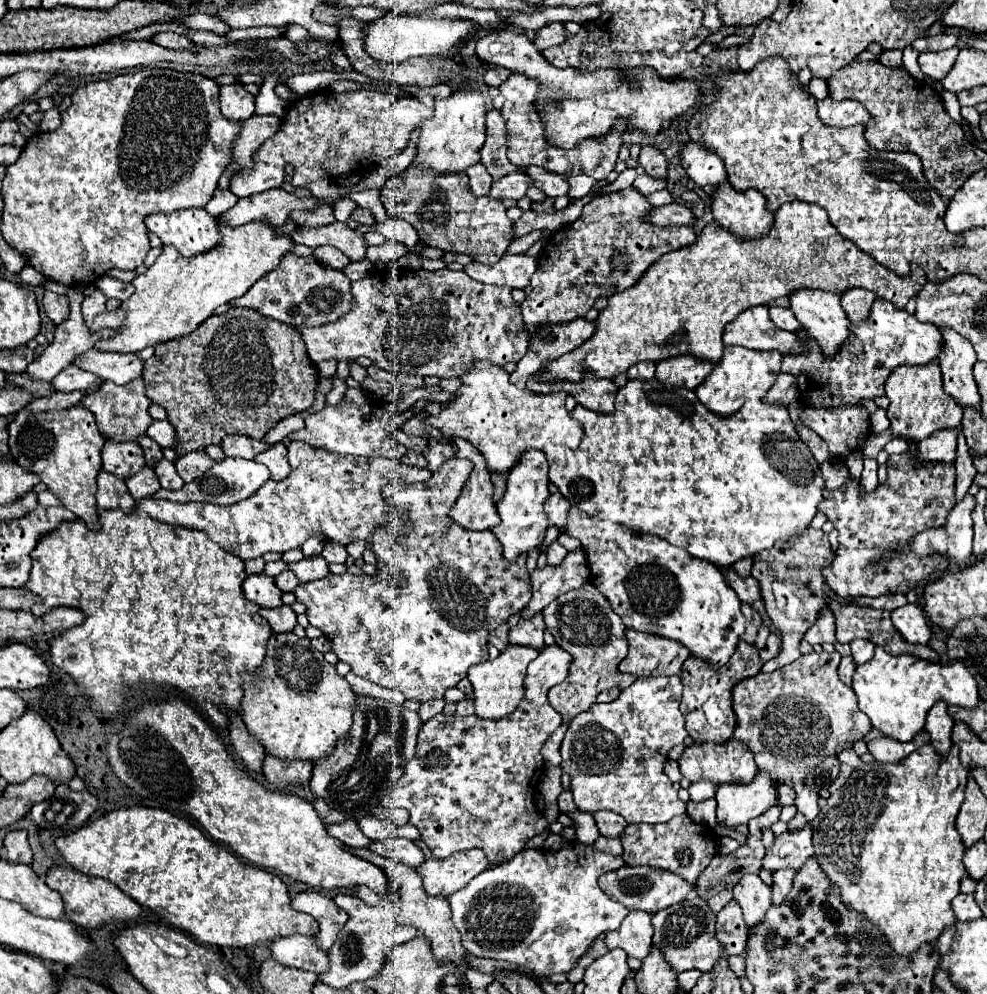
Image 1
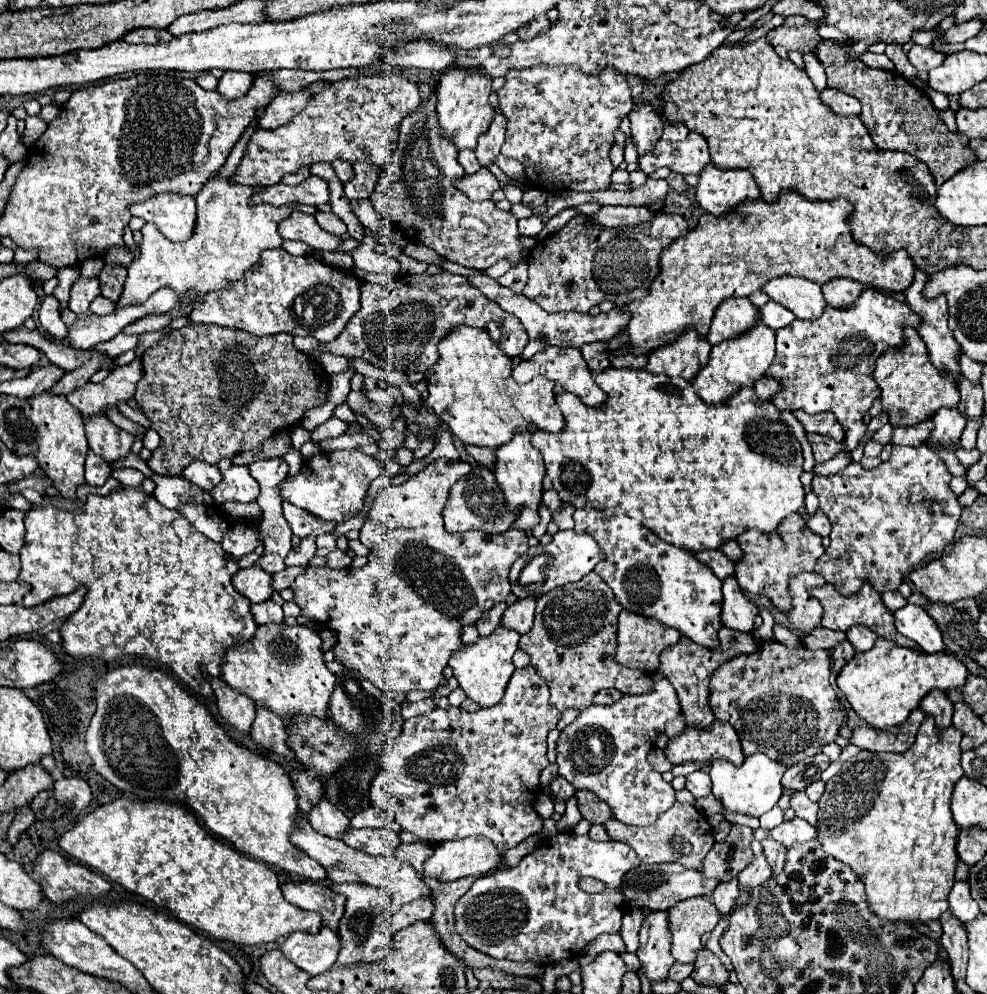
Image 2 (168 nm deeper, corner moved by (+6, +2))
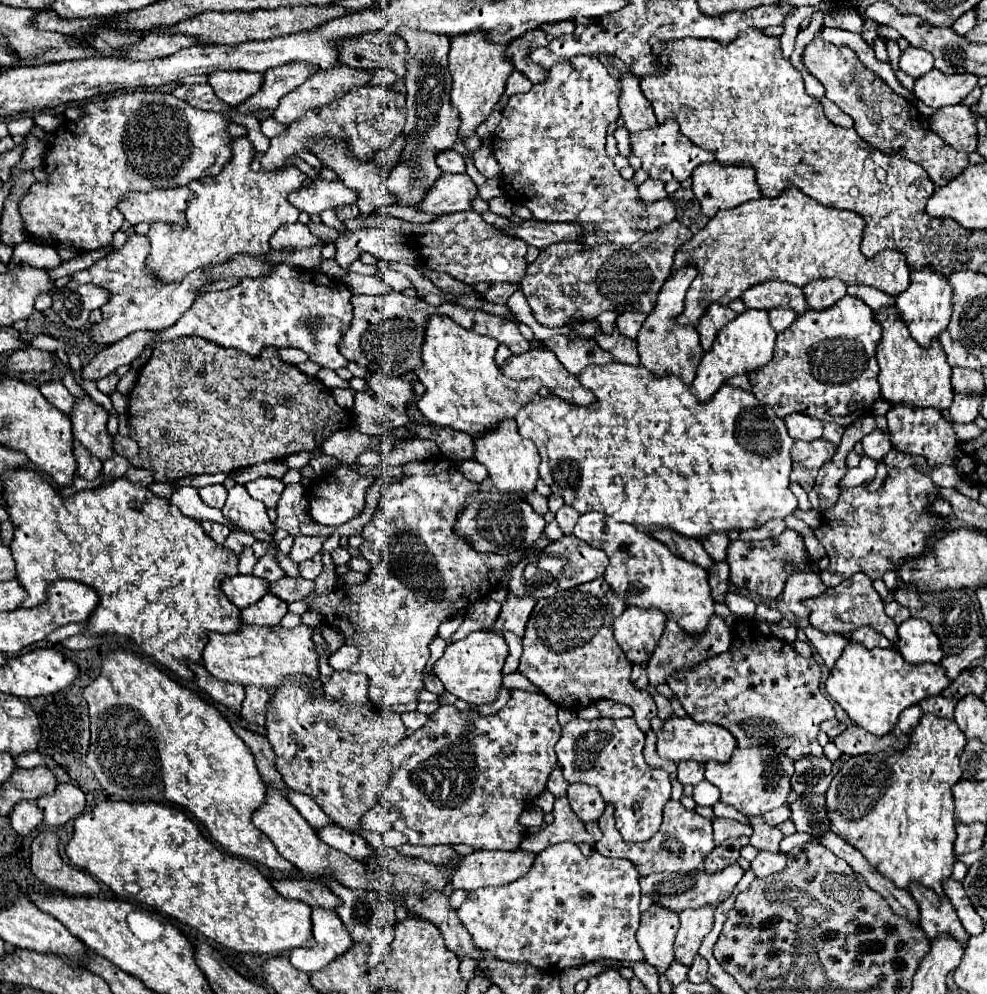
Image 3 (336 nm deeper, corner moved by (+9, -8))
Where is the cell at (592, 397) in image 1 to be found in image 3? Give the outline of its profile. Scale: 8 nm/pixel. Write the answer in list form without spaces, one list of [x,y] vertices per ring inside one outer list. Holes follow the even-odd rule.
[[[530,348],[522,356],[512,356],[506,366],[506,376],[512,380],[540,378],[552,394],[576,406],[592,406],[596,402],[596,396],[590,390],[584,390],[578,376],[568,374],[568,370],[560,366],[558,358],[550,350]]]

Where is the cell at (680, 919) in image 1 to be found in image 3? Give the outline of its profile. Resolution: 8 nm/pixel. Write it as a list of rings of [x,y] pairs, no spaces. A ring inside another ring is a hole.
[[[702,906],[696,910],[680,912],[680,930],[678,930],[676,942],[674,942],[674,956],[680,964],[692,966],[692,960],[698,954],[698,948],[700,948],[704,936],[710,932],[712,924],[714,924],[712,906]]]

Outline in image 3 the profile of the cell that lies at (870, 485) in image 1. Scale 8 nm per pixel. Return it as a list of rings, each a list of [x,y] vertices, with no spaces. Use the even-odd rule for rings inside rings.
[[[874,430],[872,434],[868,434],[864,440],[862,440],[862,448],[864,448],[864,454],[868,458],[874,458],[876,462],[882,460],[882,456],[892,448],[890,444],[890,434],[886,432],[880,432],[880,430]]]

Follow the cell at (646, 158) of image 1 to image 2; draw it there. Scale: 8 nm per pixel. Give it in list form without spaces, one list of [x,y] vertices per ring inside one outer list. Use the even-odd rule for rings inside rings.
[[[637,104],[631,110],[629,120],[631,120],[631,136],[633,136],[633,142],[637,144],[639,154],[651,152],[651,146],[659,140],[663,132],[661,116],[653,110],[653,106]]]

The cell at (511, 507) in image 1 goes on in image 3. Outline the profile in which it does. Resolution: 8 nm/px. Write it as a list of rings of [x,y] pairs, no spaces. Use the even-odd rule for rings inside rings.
[[[506,420],[502,422],[496,430],[490,434],[476,438],[476,460],[488,468],[488,474],[494,482],[494,486],[504,494],[530,494],[536,488],[538,480],[538,464],[540,464],[540,454],[536,446],[530,440],[520,438],[516,422]]]

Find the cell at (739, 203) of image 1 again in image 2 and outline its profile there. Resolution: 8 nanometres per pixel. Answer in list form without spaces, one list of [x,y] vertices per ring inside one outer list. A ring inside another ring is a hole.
[[[715,164],[699,174],[697,202],[709,214],[731,212],[747,198],[759,198],[759,186],[749,170],[719,170]]]

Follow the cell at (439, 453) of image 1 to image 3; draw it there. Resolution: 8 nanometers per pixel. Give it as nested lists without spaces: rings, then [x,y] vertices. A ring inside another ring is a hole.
[[[376,372],[368,378],[370,388],[376,392],[378,398],[382,398],[386,404],[390,404],[396,410],[408,410],[410,400],[414,398],[412,386],[408,380],[402,378],[388,378],[382,372]]]

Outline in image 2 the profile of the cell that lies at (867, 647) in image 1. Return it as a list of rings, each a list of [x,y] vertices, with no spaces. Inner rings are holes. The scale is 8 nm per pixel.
[[[855,624],[847,630],[847,640],[851,640],[851,644],[855,646],[857,652],[867,652],[875,644],[877,634],[873,630],[869,630],[865,624]]]

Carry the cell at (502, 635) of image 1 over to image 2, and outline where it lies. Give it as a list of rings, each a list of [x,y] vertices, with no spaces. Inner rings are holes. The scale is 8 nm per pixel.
[[[499,602],[499,604],[495,604],[491,610],[483,612],[483,616],[475,622],[475,628],[479,630],[481,636],[491,634],[491,632],[501,624],[501,614],[505,612],[505,608],[507,608],[507,604],[505,604],[505,602]]]

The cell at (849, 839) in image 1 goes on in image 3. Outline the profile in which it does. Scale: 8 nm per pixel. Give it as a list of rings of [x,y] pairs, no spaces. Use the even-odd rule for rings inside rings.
[[[924,714],[904,750],[886,748],[876,754],[852,756],[848,762],[842,764],[840,772],[832,778],[826,792],[826,810],[828,822],[832,822],[832,832],[844,838],[856,850],[860,850],[860,854],[870,862],[870,866],[876,868],[884,878],[894,882],[898,888],[908,892],[910,884],[918,882],[944,898],[942,884],[952,874],[952,866],[956,862],[952,786],[960,780],[958,760],[964,746],[966,738],[954,720]]]

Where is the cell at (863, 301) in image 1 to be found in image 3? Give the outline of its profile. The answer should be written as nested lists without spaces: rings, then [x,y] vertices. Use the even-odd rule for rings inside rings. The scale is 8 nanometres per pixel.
[[[840,278],[812,280],[804,286],[804,294],[812,310],[826,310],[846,296],[846,284],[840,282]]]

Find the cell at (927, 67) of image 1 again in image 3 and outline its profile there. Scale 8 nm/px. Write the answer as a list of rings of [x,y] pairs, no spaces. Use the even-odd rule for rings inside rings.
[[[908,46],[902,56],[900,56],[900,68],[912,76],[912,78],[918,78],[922,74],[928,74],[932,68],[934,68],[934,58],[932,54],[928,54],[926,50],[920,50],[920,48],[914,48],[914,46]]]

